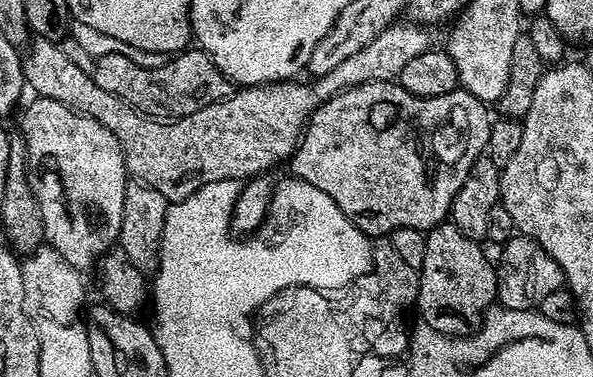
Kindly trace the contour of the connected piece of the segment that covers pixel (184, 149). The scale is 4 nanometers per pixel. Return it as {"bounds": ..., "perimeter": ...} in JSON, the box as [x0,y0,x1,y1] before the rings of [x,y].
{"bounds":[23,22,431,202],"perimeter":[[[394,22],[390,24],[379,38],[367,42],[355,54],[351,54],[335,70],[327,70],[327,74],[310,79],[310,84],[297,84],[301,82],[278,82],[275,84],[258,84],[256,86],[241,86],[236,90],[230,91],[225,99],[215,102],[211,106],[203,106],[203,110],[195,110],[195,114],[178,116],[166,122],[161,118],[146,118],[137,109],[132,108],[127,101],[120,100],[115,94],[107,94],[107,90],[99,90],[95,86],[90,73],[79,70],[67,54],[63,54],[60,43],[43,40],[40,38],[32,41],[27,55],[23,60],[25,69],[25,83],[30,89],[34,88],[34,93],[43,98],[55,98],[55,102],[63,102],[71,110],[75,110],[84,116],[95,118],[115,138],[119,138],[119,146],[125,155],[126,173],[134,181],[151,186],[163,194],[163,198],[170,202],[182,200],[195,190],[207,186],[211,182],[220,180],[239,180],[248,181],[248,176],[257,176],[260,172],[268,170],[272,164],[281,164],[292,157],[297,148],[297,143],[301,141],[301,134],[305,131],[305,126],[313,116],[313,111],[323,102],[327,102],[331,97],[345,92],[348,88],[354,88],[357,84],[367,82],[383,82],[384,80],[396,81],[397,76],[415,58],[415,54],[423,54],[431,46],[429,40],[430,29],[414,22]]]}

